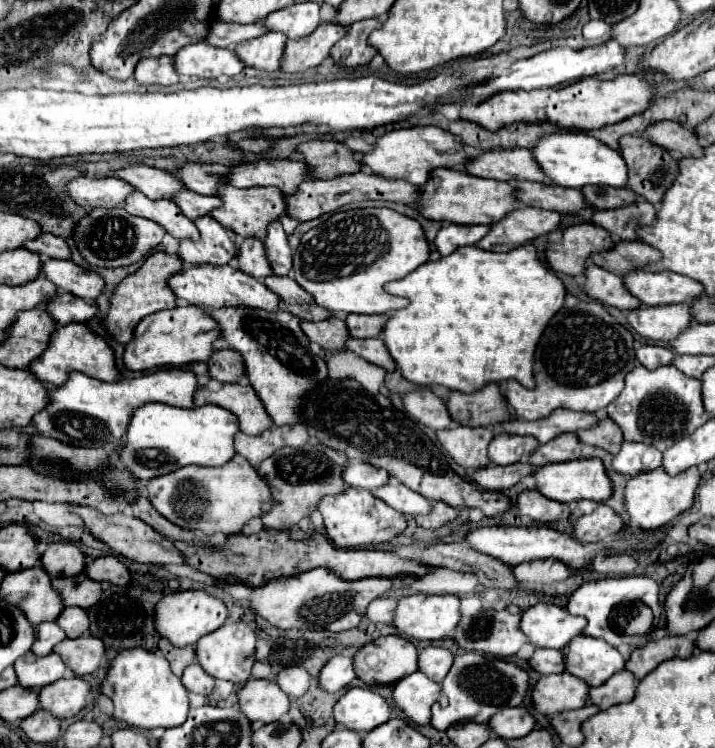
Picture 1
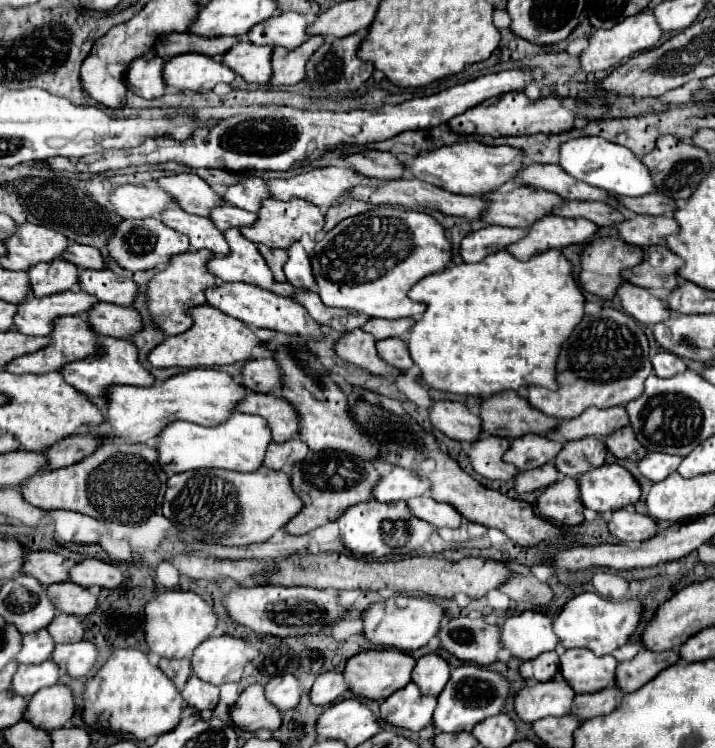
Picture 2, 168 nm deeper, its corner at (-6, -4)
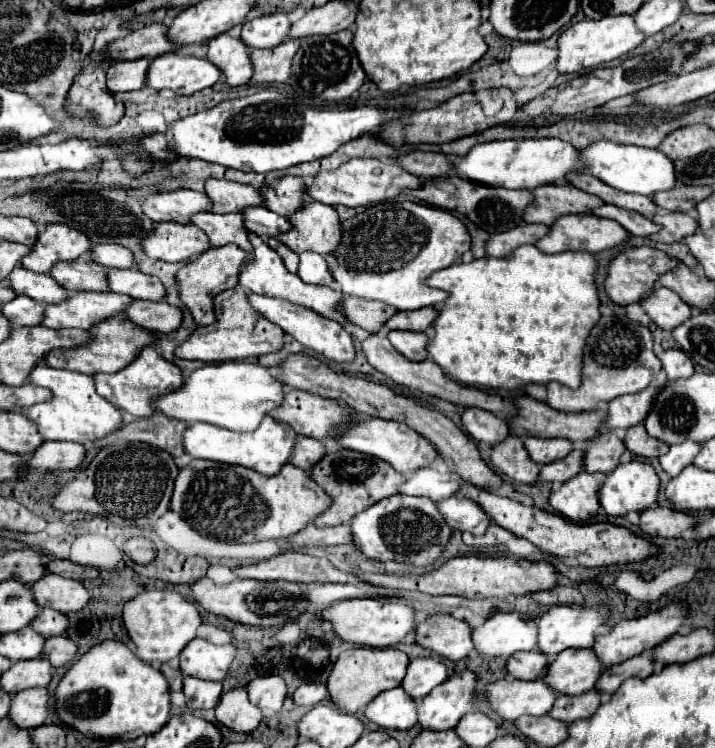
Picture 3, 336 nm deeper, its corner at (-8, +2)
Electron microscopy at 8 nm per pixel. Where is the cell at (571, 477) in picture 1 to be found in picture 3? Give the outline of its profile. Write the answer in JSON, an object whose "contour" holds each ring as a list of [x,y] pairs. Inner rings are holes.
{"contour":[[[646,462],[618,464],[598,490],[600,506],[606,514],[624,516],[626,512],[640,512],[656,502],[660,480],[654,468]]]}

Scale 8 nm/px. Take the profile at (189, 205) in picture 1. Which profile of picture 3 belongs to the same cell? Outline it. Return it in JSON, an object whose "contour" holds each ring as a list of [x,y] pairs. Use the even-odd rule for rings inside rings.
{"contour":[[[248,206],[244,210],[240,210],[240,214],[244,216],[244,226],[250,232],[256,234],[266,234],[266,236],[276,236],[284,230],[288,230],[288,220],[264,206]]]}

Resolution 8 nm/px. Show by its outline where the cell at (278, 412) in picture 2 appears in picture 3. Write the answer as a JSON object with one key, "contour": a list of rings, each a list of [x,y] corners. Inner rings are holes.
{"contour":[[[292,390],[284,394],[282,404],[268,412],[268,416],[288,424],[296,434],[324,440],[324,436],[332,432],[332,424],[344,420],[344,412],[348,410],[348,406],[340,406],[338,402],[320,398],[318,394]]]}

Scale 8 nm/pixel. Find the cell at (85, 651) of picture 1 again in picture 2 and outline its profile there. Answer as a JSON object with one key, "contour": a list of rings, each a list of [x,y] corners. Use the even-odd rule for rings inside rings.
{"contour":[[[82,640],[76,644],[58,644],[50,658],[58,662],[58,666],[64,668],[70,676],[86,676],[96,664],[98,650],[92,642]]]}

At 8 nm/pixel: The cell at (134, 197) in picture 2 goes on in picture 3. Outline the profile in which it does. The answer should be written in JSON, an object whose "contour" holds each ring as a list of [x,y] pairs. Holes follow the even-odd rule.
{"contour":[[[184,188],[170,190],[170,192],[156,192],[142,202],[142,212],[152,222],[176,220],[186,224],[188,216],[204,210],[210,210],[208,196],[204,196],[204,192],[184,190]]]}

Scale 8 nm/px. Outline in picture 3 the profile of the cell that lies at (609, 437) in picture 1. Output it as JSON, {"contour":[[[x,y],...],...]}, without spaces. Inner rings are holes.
{"contour":[[[636,424],[636,426],[630,426],[626,430],[626,436],[624,436],[624,444],[626,448],[636,454],[636,456],[644,456],[644,458],[658,458],[662,456],[664,452],[668,452],[668,446],[660,440],[652,440],[644,426],[642,424]]]}

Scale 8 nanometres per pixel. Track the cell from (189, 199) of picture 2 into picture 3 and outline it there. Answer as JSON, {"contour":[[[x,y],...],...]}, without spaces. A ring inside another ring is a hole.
{"contour":[[[204,180],[204,192],[212,200],[212,212],[228,214],[240,212],[248,204],[260,204],[260,192],[248,184],[238,184],[230,180]]]}

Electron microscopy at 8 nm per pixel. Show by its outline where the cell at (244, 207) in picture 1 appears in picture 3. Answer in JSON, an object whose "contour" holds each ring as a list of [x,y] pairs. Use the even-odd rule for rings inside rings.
{"contour":[[[306,200],[302,208],[288,214],[292,228],[280,232],[276,238],[296,254],[312,250],[318,254],[332,254],[336,240],[340,240],[340,222],[332,206]]]}

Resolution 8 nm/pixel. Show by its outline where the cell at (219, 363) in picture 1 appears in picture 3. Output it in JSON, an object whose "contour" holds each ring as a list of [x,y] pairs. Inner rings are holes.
{"contour":[[[292,354],[278,368],[280,368],[278,380],[286,388],[306,390],[306,392],[318,394],[322,398],[344,400],[346,406],[354,408],[360,414],[376,416],[376,418],[384,418],[384,420],[396,420],[396,422],[402,422],[402,424],[410,426],[412,430],[416,430],[420,436],[424,436],[428,442],[432,442],[436,446],[436,452],[442,456],[442,460],[446,462],[450,472],[460,476],[464,482],[470,482],[470,484],[482,486],[482,488],[498,488],[502,484],[500,476],[496,476],[486,466],[486,462],[482,462],[474,440],[470,440],[452,420],[442,416],[438,410],[420,406],[412,398],[396,394],[394,390],[390,390],[384,384],[376,384],[372,380],[366,380],[366,378],[360,378],[360,376],[350,376],[350,374],[344,374],[344,372],[334,372],[322,360],[318,360],[314,356],[308,356],[308,354]]]}

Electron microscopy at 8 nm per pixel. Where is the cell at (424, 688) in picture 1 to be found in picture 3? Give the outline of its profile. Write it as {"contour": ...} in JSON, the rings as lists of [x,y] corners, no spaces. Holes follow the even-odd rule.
{"contour":[[[400,686],[376,696],[364,714],[368,720],[386,730],[410,730],[418,724],[416,702]]]}

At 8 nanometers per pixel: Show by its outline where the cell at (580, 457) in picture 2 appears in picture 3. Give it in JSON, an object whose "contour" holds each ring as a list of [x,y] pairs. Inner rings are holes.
{"contour":[[[600,432],[600,436],[588,440],[582,466],[586,472],[608,474],[614,466],[618,466],[618,458],[624,450],[624,442],[614,432]]]}

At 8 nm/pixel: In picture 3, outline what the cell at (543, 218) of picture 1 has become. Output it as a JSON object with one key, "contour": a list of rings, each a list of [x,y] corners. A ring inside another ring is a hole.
{"contour":[[[566,214],[566,216],[560,216],[550,226],[550,232],[544,238],[540,238],[534,246],[544,254],[558,254],[564,250],[588,250],[596,254],[606,248],[614,248],[622,244],[626,238],[628,238],[628,232],[618,222],[612,222],[608,218],[598,218],[594,214]]]}

